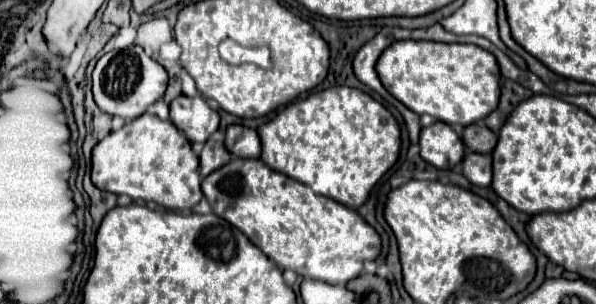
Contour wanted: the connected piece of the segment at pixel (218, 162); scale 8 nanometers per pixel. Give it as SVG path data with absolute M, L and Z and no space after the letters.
M209 139L199 155L199 161L201 161L201 177L207 177L209 173L213 173L217 167L223 167L225 163L229 163L231 155L227 153L223 141L215 141L215 139Z

